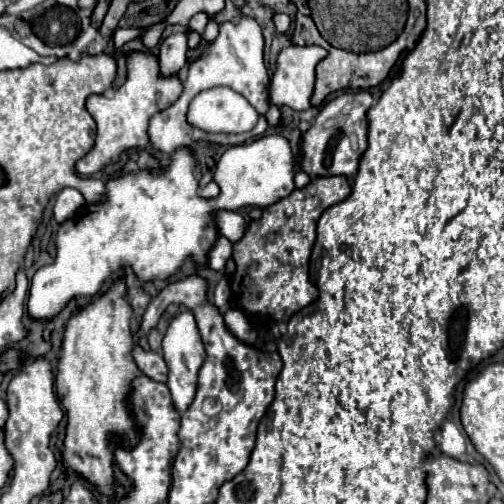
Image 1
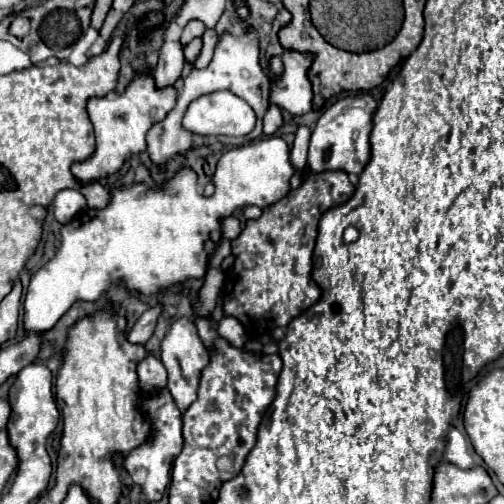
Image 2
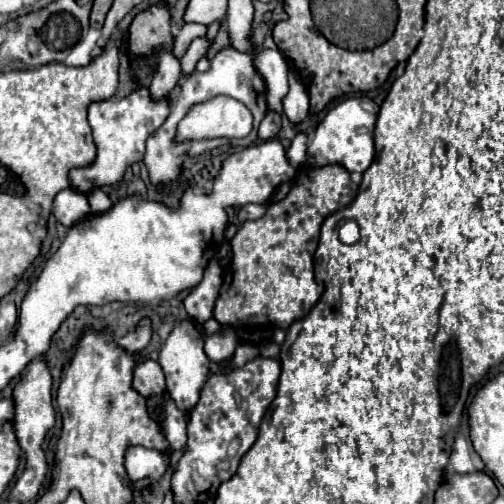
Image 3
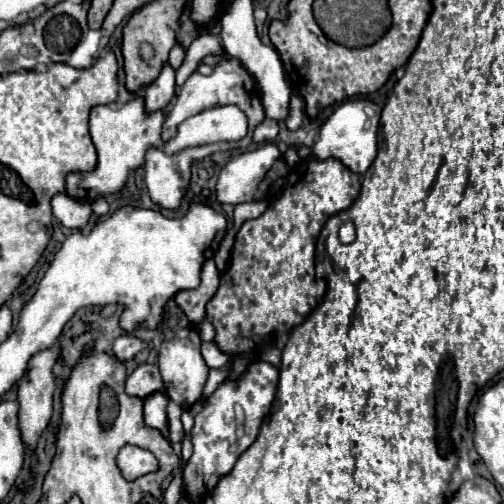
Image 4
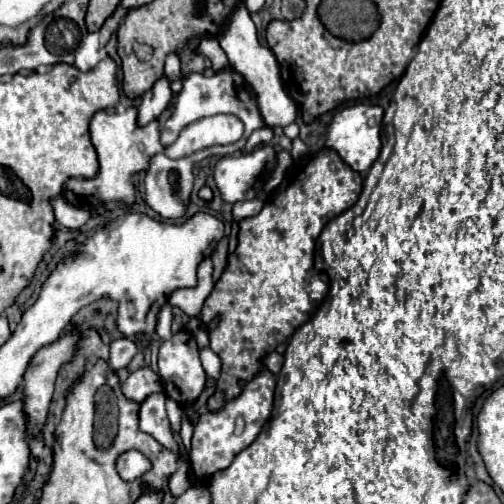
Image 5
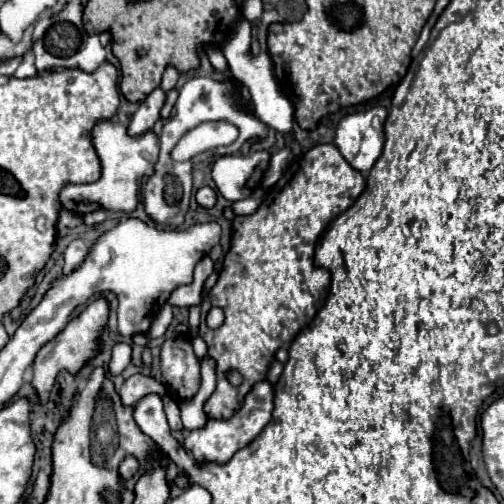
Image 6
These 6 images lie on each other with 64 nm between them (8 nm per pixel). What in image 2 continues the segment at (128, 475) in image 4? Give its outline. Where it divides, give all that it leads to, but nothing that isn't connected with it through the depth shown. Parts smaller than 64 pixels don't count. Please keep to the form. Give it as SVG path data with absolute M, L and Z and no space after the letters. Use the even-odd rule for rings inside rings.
M164 388L156 394L150 394L142 400L142 412L148 416L148 420L152 422L152 442L134 448L126 458L124 458L124 468L128 470L128 474L132 476L132 480L136 484L142 486L142 494L148 502L152 500L160 500L166 486L170 484L170 468L172 468L172 460L180 454L182 446L184 446L184 438L182 438L182 412L176 408L170 392Z

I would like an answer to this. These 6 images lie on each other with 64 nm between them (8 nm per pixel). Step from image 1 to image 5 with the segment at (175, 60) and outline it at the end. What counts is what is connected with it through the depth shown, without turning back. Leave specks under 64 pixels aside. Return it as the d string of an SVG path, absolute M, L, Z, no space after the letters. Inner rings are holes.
M162 78L142 96L142 102L138 106L138 120L136 120L136 124L138 126L146 126L148 122L156 120L164 112L164 108L168 106L170 100L172 100L170 84L168 84L166 78Z

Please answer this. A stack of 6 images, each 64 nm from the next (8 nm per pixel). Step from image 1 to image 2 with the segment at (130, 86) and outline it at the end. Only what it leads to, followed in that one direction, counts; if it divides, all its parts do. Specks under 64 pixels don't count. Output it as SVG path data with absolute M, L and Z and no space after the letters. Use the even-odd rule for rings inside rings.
M136 76L124 94L114 98L90 98L88 100L88 114L96 134L96 152L86 160L72 164L72 174L80 184L98 182L116 174L122 164L132 156L146 150L146 132L174 108L176 104L176 90L172 86L158 90L154 86L152 76Z

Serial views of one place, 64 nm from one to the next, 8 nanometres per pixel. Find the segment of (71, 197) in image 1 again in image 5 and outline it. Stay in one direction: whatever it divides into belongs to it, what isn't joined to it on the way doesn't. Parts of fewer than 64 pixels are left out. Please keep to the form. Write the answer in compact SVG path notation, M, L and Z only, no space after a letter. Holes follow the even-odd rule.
M64 198L54 200L52 206L54 206L56 220L58 220L62 226L70 228L70 230L78 230L78 228L82 228L82 226L88 222L88 218L90 218L90 212L88 212L88 210L84 210L84 208L76 208L76 206L68 204Z

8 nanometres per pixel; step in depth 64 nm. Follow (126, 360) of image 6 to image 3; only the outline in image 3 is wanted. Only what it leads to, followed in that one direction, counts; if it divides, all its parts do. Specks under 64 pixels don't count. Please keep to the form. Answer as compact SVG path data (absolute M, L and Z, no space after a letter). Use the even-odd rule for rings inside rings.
M144 318L134 332L128 332L126 336L118 338L118 346L128 354L136 354L144 350L148 342L150 342L150 320L148 318Z

